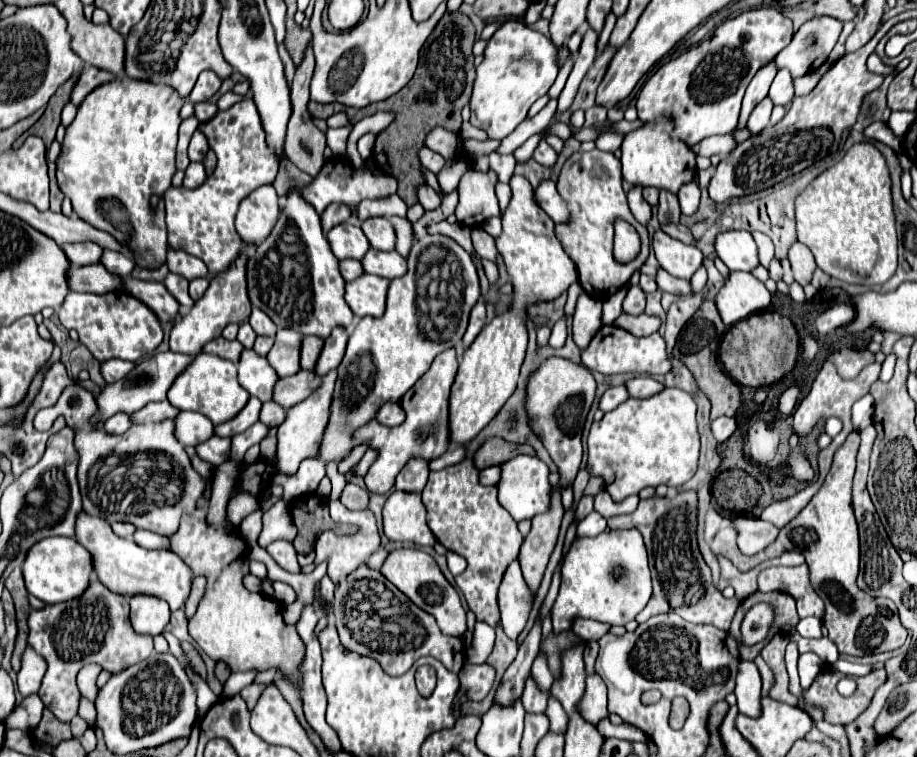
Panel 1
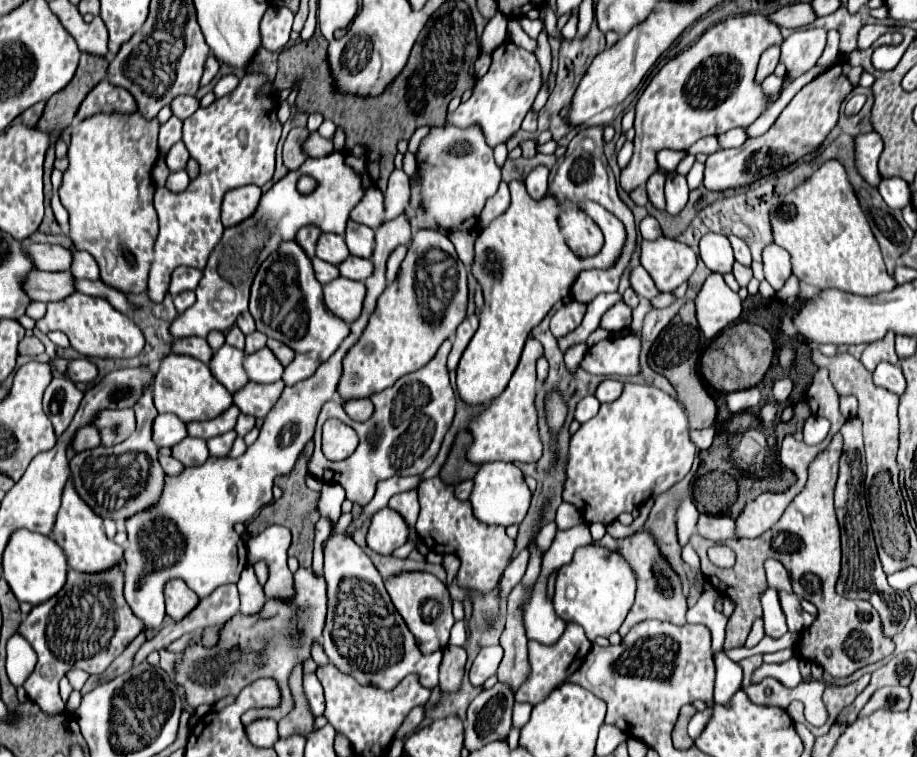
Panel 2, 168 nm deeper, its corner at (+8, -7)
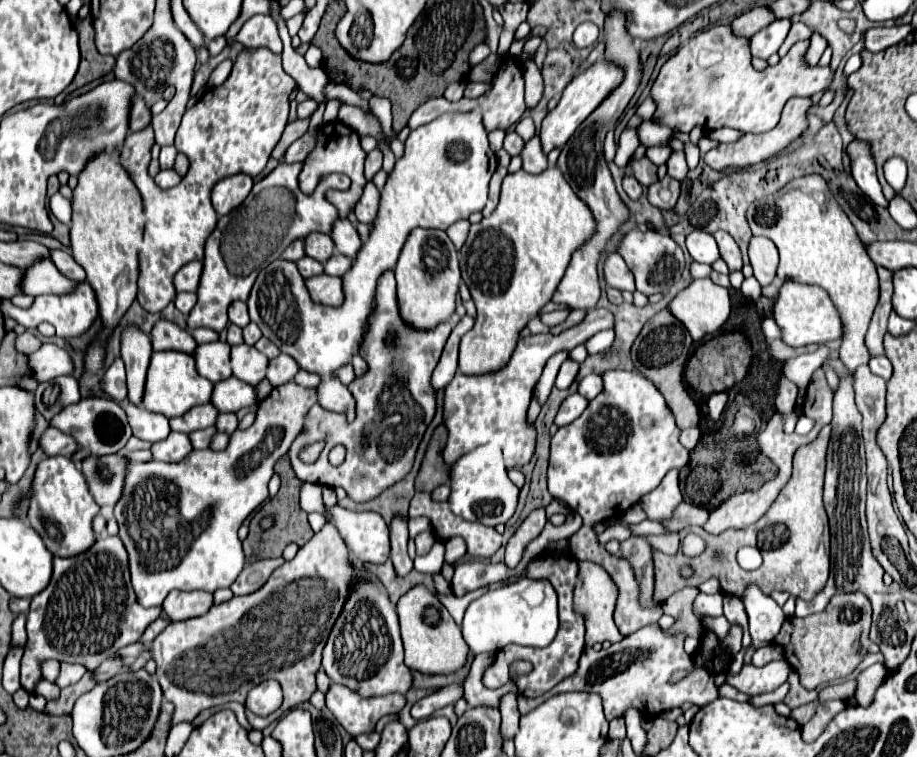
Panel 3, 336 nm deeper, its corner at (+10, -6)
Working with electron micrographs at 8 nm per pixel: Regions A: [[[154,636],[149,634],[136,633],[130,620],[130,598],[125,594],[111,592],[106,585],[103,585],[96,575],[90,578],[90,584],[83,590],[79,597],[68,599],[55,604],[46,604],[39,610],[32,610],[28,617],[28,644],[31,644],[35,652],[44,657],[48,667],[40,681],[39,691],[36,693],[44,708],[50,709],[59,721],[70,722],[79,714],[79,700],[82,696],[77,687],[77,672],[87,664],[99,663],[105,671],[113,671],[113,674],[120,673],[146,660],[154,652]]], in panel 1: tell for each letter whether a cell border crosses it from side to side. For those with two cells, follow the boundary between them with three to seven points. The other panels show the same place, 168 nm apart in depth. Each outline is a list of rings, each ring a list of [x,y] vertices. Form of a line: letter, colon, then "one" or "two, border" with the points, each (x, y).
A: one

